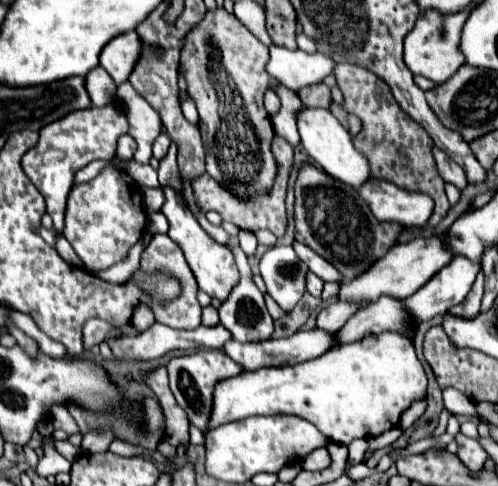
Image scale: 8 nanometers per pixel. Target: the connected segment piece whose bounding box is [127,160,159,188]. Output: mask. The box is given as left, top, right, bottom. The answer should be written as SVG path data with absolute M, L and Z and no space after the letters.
M131 160L127 172L129 172L131 178L135 178L135 182L141 184L141 186L153 186L153 188L159 186L157 170L153 170L151 166L139 166L139 164L135 164L135 162Z

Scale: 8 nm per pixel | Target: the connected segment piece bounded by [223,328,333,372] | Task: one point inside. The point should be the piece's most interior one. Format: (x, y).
(302, 346)

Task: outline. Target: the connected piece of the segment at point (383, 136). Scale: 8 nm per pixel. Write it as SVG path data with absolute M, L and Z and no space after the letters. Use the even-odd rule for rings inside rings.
M339 64L335 68L335 76L337 76L337 86L341 88L345 96L343 108L349 114L359 116L363 122L363 130L353 138L353 144L367 158L369 168L371 168L371 178L393 182L395 186L403 190L429 194L435 202L435 208L427 226L435 228L445 218L451 204L443 190L443 178L437 174L437 168L435 168L435 160L431 154L431 148L433 148L431 138L411 116L407 116L399 108L389 86L379 76L355 64ZM377 154L383 156L385 160L377 160Z

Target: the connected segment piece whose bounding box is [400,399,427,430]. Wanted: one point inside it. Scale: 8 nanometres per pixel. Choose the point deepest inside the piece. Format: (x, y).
(417, 408)

